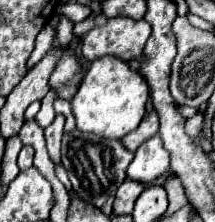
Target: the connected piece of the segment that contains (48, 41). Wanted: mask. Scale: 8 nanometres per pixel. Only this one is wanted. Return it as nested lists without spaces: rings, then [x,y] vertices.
[[[46,23],[44,29],[42,29],[42,31],[38,33],[38,37],[36,37],[36,49],[34,49],[32,57],[28,59],[28,69],[30,69],[32,65],[36,65],[36,63],[50,51],[50,47],[52,47],[52,43],[54,43],[54,37],[56,37],[56,29],[54,29],[50,23]]]

